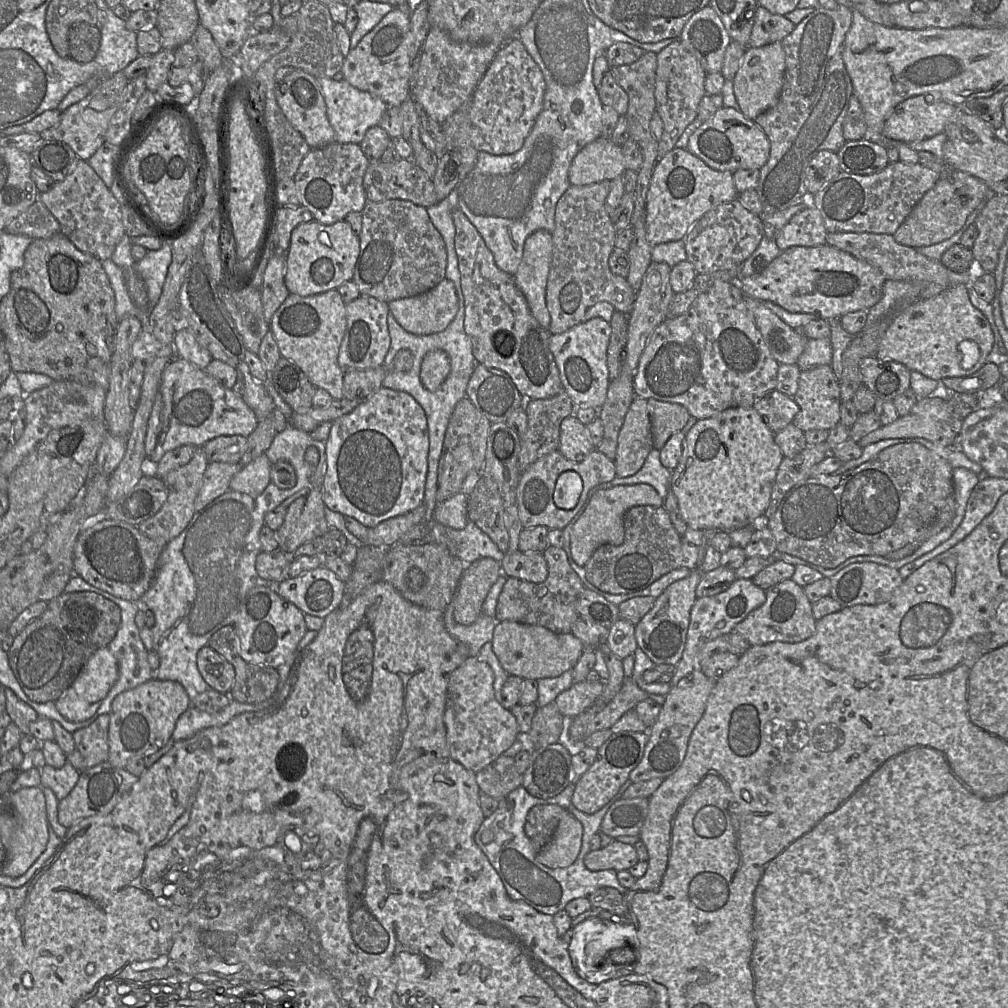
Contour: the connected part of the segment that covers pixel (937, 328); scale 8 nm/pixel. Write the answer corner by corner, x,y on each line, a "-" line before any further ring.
958,284
947,288
938,295
920,299
903,311
887,329
876,354
881,361
896,361
911,371
934,379
969,376
978,371
985,363
994,344
994,336
987,318
975,308
968,295
967,286

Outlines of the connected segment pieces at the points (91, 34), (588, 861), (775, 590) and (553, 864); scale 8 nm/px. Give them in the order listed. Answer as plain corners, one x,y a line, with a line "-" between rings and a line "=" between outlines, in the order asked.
86,22
73,24
68,31
70,57
79,63
91,62
100,47
100,30
=
615,839
605,847
591,850
584,858
586,868
591,871
628,870
638,861
639,857
633,845
=
793,579
784,580
767,589
765,602
751,611
733,630
743,636
750,645
763,645
775,641
797,643
811,637
816,631
816,619
812,603
803,587
=
570,812
564,815
551,840
537,852
537,860
551,869
574,863
582,845
583,826

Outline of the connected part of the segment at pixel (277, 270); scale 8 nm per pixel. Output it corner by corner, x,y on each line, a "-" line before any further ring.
276,254
270,258
263,276
261,288
262,305
267,322
290,295
285,284
286,260
284,254

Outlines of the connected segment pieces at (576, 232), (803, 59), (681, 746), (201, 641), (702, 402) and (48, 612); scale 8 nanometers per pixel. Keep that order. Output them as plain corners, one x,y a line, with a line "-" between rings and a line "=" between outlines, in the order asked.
611,181
591,185
571,186
559,199
555,210
555,229
553,237
553,256
546,286
546,306
550,314
549,332
562,334
582,322
587,310
599,302
612,304
616,311
629,317
636,301
637,292
627,280
615,275
609,267
609,257
615,250
615,230
606,212
605,202
611,190
=
839,5
830,10
818,6
781,41
785,72
778,102
754,120
770,142
769,158
760,169
760,181
756,187
762,203
761,217
771,217
801,202
801,197
808,192
806,169
811,159
822,150
837,153
846,142
843,122
853,86
842,52
851,23
849,7
=
700,668
681,679
676,686
671,687
665,696
657,720
649,728
649,740
643,757
629,774
629,780
632,783
652,778
665,779
680,767
686,755
691,733
705,711
713,687
714,681
708,678
=
273,482
256,497
230,489
197,511
186,529
165,546
157,561
152,584
140,599
142,609
149,609
155,615
155,624
151,631
153,650
159,655
160,665
154,671
154,677
180,683
186,690
191,705
200,693
211,689
199,672
198,651
208,645
209,639
217,630
226,625
234,625
241,603
250,589
265,586
278,593
280,583
263,579
256,571
256,558
262,551
260,531
265,525
266,513
280,506
296,492
296,487
283,490
=
716,281
682,315
666,319
652,333
634,378
636,397
681,404
697,420
729,408
752,407
777,386
779,363
773,358
753,321
737,282
=
63,592
50,600
45,611
14,636
13,644
7,651
10,667
20,687
35,702
55,702
70,687
92,654
109,645
114,639
120,624
120,607
95,592

